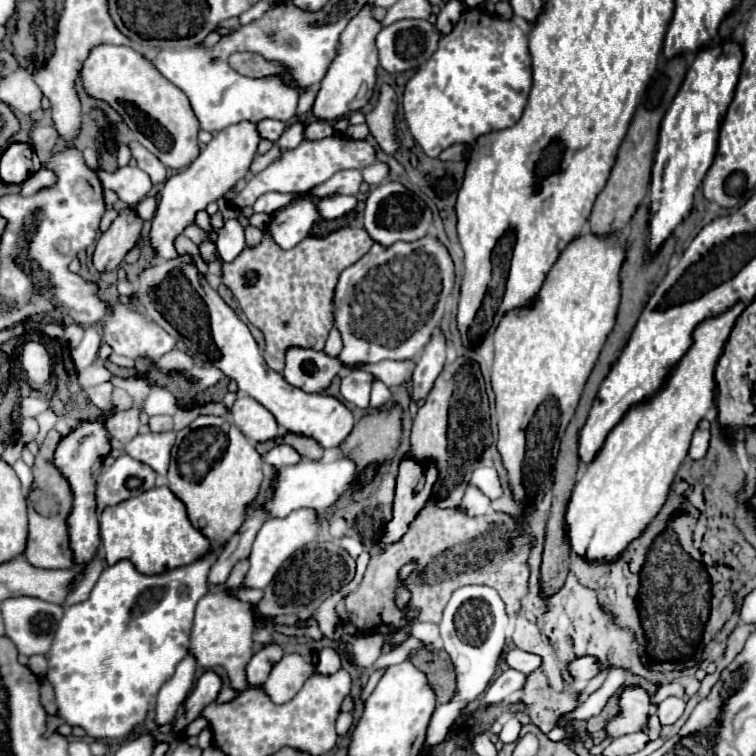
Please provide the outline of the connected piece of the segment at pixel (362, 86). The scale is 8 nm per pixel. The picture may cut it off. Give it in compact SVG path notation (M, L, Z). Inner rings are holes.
M366 3L366 7L362 7L362 11L354 19L350 19L350 23L340 35L336 57L332 59L320 83L320 91L312 105L312 115L320 121L332 123L340 117L346 117L350 111L362 109L372 97L376 85L376 67L378 67L378 51L374 39L382 29L382 23L372 17L372 9L374 7Z

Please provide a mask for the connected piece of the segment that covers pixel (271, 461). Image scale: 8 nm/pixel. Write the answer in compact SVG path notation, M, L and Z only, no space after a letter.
M276 445L266 457L264 461L268 465L276 465L276 467L284 467L284 465L294 465L302 461L302 455L298 455L298 451L294 451L294 447L290 445Z

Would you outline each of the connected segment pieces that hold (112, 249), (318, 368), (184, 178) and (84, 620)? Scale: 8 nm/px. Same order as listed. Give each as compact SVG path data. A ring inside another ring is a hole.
M126 207L118 213L118 217L112 221L110 229L106 233L102 233L102 237L98 239L96 253L92 259L96 271L100 271L100 273L112 271L122 263L126 253L136 245L140 233L142 233L142 223L144 221L130 207Z
M290 347L286 349L286 367L282 371L284 379L308 393L320 393L340 371L342 363L336 357L328 357L322 351Z
M242 121L242 123L230 125L222 129L216 137L212 137L212 141L204 147L200 157L192 161L190 167L172 175L164 183L160 191L160 205L156 209L156 215L152 219L152 229L150 229L150 247L158 257L172 259L178 255L174 249L176 237L182 235L182 231L190 223L194 223L194 217L198 211L206 209L208 203L224 197L248 173L248 167L256 155L258 143L260 143L260 135L254 123Z
M212 543L214 553L194 561L192 565L178 567L160 575L142 575L130 561L118 561L106 567L94 585L88 601L66 609L58 631L54 635L52 649L48 653L48 681L56 685L58 715L68 725L78 725L94 739L124 739L136 725L146 721L148 711L156 707L156 697L174 671L176 665L188 655L190 627L194 619L194 607L200 597L208 593L208 569L218 557L218 543Z

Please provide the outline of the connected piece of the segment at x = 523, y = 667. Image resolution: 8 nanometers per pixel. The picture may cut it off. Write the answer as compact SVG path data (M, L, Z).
M512 649L512 651L506 655L506 663L508 663L512 669L530 673L530 671L536 671L536 669L542 665L542 657L540 657L540 655L534 655L534 653L520 651L520 649Z

